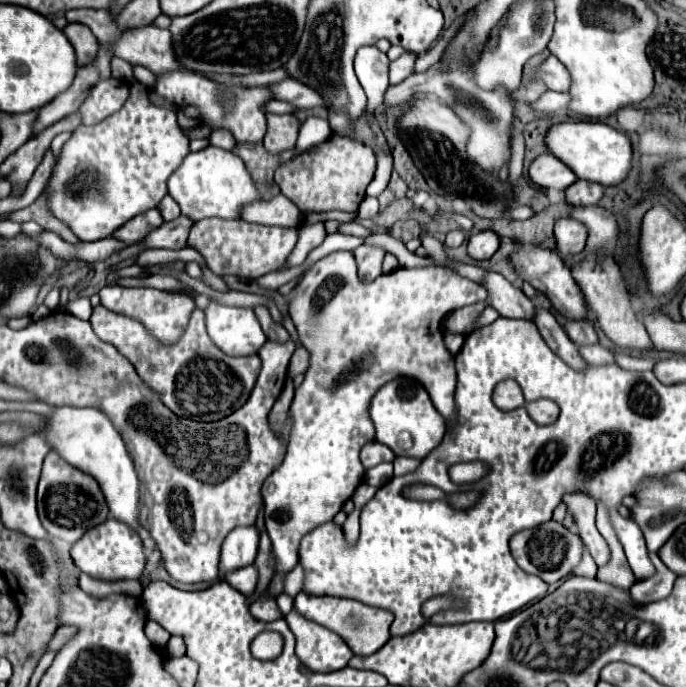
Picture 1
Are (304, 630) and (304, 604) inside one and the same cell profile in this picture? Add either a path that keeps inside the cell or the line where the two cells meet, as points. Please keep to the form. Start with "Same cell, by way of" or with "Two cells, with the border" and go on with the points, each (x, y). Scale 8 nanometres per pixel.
Two cells, with the border (293, 610), (305, 617), (305, 619), (323, 625), (323, 627), (340, 635), (351, 648), (354, 656)

